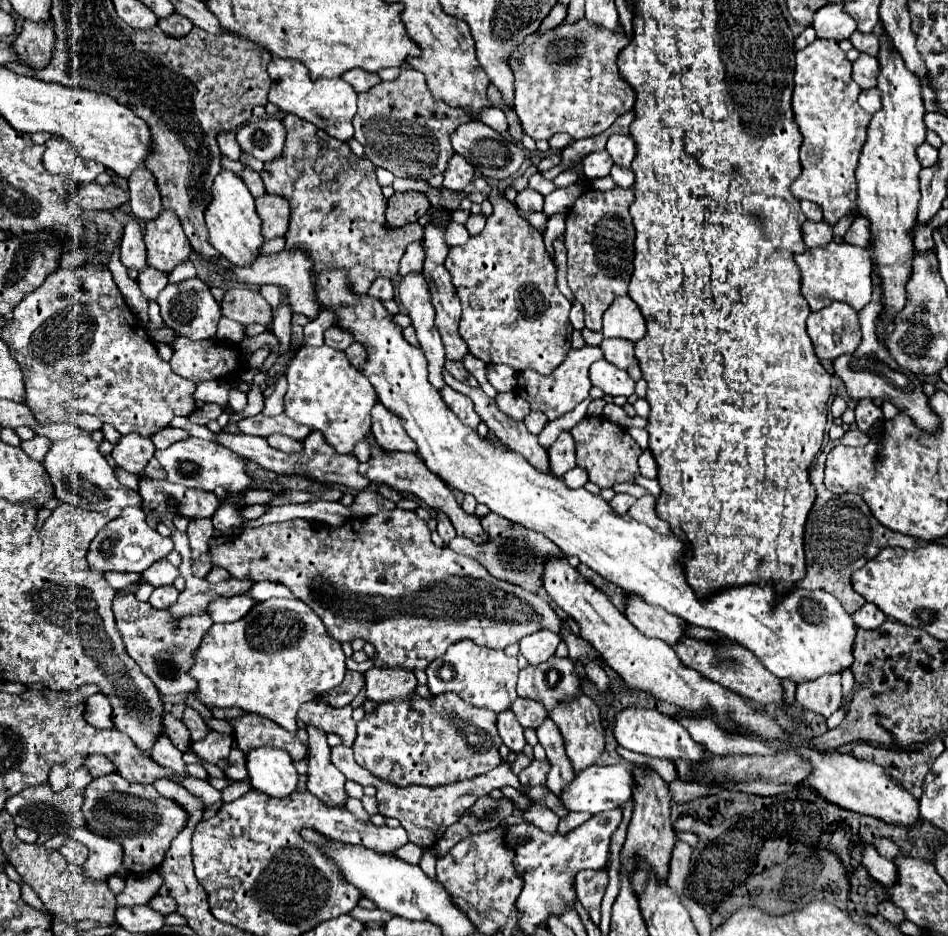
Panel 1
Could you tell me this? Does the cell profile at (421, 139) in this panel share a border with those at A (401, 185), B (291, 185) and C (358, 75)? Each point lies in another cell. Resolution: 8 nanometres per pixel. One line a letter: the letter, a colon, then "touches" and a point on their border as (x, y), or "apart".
A: touches (412, 178)
B: touches (370, 161)
C: touches (370, 88)

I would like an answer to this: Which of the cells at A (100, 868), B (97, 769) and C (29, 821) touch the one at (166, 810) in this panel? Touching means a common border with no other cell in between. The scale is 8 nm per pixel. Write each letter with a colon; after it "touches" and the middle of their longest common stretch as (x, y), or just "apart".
A: touches (110, 839)
B: touches (104, 775)
C: touches (81, 808)

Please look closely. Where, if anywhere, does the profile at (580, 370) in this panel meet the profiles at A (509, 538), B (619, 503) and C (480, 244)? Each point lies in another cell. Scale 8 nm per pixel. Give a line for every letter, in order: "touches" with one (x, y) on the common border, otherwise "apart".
A: apart
B: apart
C: touches (551, 371)

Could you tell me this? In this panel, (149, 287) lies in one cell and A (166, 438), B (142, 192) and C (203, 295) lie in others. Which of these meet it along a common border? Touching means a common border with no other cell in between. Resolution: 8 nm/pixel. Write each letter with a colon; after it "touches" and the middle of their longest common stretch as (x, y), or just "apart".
A: apart
B: apart
C: touches (160, 291)

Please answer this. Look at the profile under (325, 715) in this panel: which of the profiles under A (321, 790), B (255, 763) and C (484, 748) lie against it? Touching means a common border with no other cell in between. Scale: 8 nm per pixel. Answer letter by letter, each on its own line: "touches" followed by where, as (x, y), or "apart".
A: touches (321, 729)
B: apart
C: touches (356, 734)

